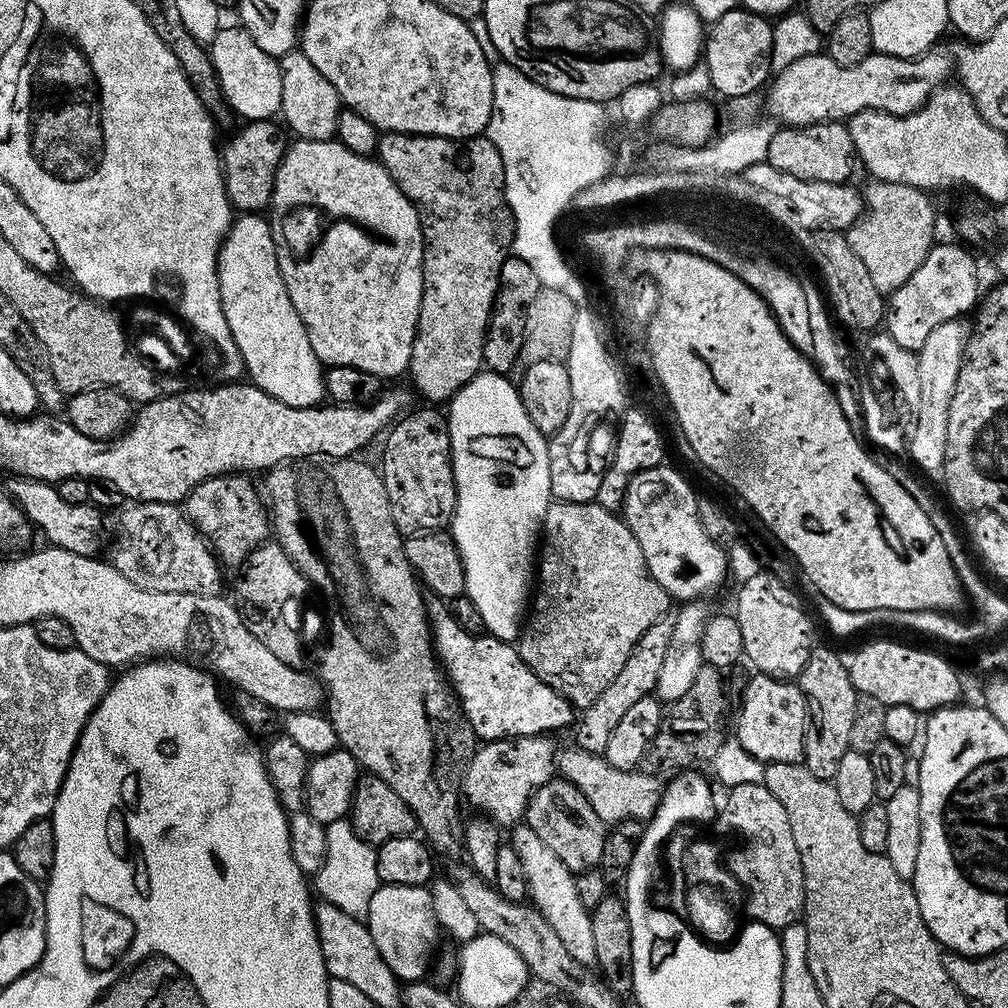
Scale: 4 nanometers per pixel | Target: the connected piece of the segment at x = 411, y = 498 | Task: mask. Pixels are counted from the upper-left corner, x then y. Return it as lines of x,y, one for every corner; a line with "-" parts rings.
424,407
428,408
409,411
403,418
397,419
383,437
382,475
386,498
390,498
390,514
394,514
394,522
404,534
443,529
456,509
448,418
441,409
440,412
436,409
439,407

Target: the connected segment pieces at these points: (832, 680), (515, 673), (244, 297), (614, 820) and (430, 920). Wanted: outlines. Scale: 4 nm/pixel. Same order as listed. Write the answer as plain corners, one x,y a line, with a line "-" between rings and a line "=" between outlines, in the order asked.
823,646
813,648
798,678
798,687
810,701
814,713
814,727
804,737
802,763
810,770
810,774
814,774
814,778
831,781
838,771
838,761
842,759
842,754
850,750
850,726
854,722
854,706
858,695
856,687
850,682
845,657
=
439,598
427,601
428,622
436,655
443,667
448,683
460,702
470,726
481,741
507,740
510,736
543,736
556,734
574,720
574,706
558,690
546,686
522,662
515,643
500,640
497,636
475,636
467,632
452,617
447,603
=
240,214
233,219
226,238
220,247
218,258
218,286
222,298
222,314
230,325
230,334
244,359
247,379
266,394
280,399
292,407
315,408
325,399
325,365
321,364
290,294
286,294
286,282
282,282
282,270
278,270
278,254
274,246
271,223
260,214
=
575,746
561,751
558,756
558,772
565,780
569,780
582,794
590,806
594,806
594,814
602,818
605,824
615,826
623,820
648,820
656,812
660,804
659,775
643,770
618,770
618,766
610,766
599,752
587,752
=
380,884
364,919
383,961
401,982
418,982
425,976
440,927
427,887

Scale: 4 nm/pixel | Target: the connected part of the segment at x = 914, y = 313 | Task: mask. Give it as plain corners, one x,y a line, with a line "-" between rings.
933,243
922,266
918,266
918,270
914,270
914,274
910,274
910,278
906,278
906,282
902,282
902,286
891,292
886,300
887,335
892,336
898,346
906,346
906,350
911,352
924,345
934,326
957,319
964,314
960,312
971,313
981,295
975,258
956,244
940,243

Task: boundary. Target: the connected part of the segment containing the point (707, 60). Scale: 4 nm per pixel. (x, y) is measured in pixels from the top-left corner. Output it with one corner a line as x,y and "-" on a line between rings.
743,6
734,7
722,14
722,18
711,21
704,38
702,64
709,72
713,93
720,96
748,96
769,83
774,72
772,26
773,21
769,17
749,12

